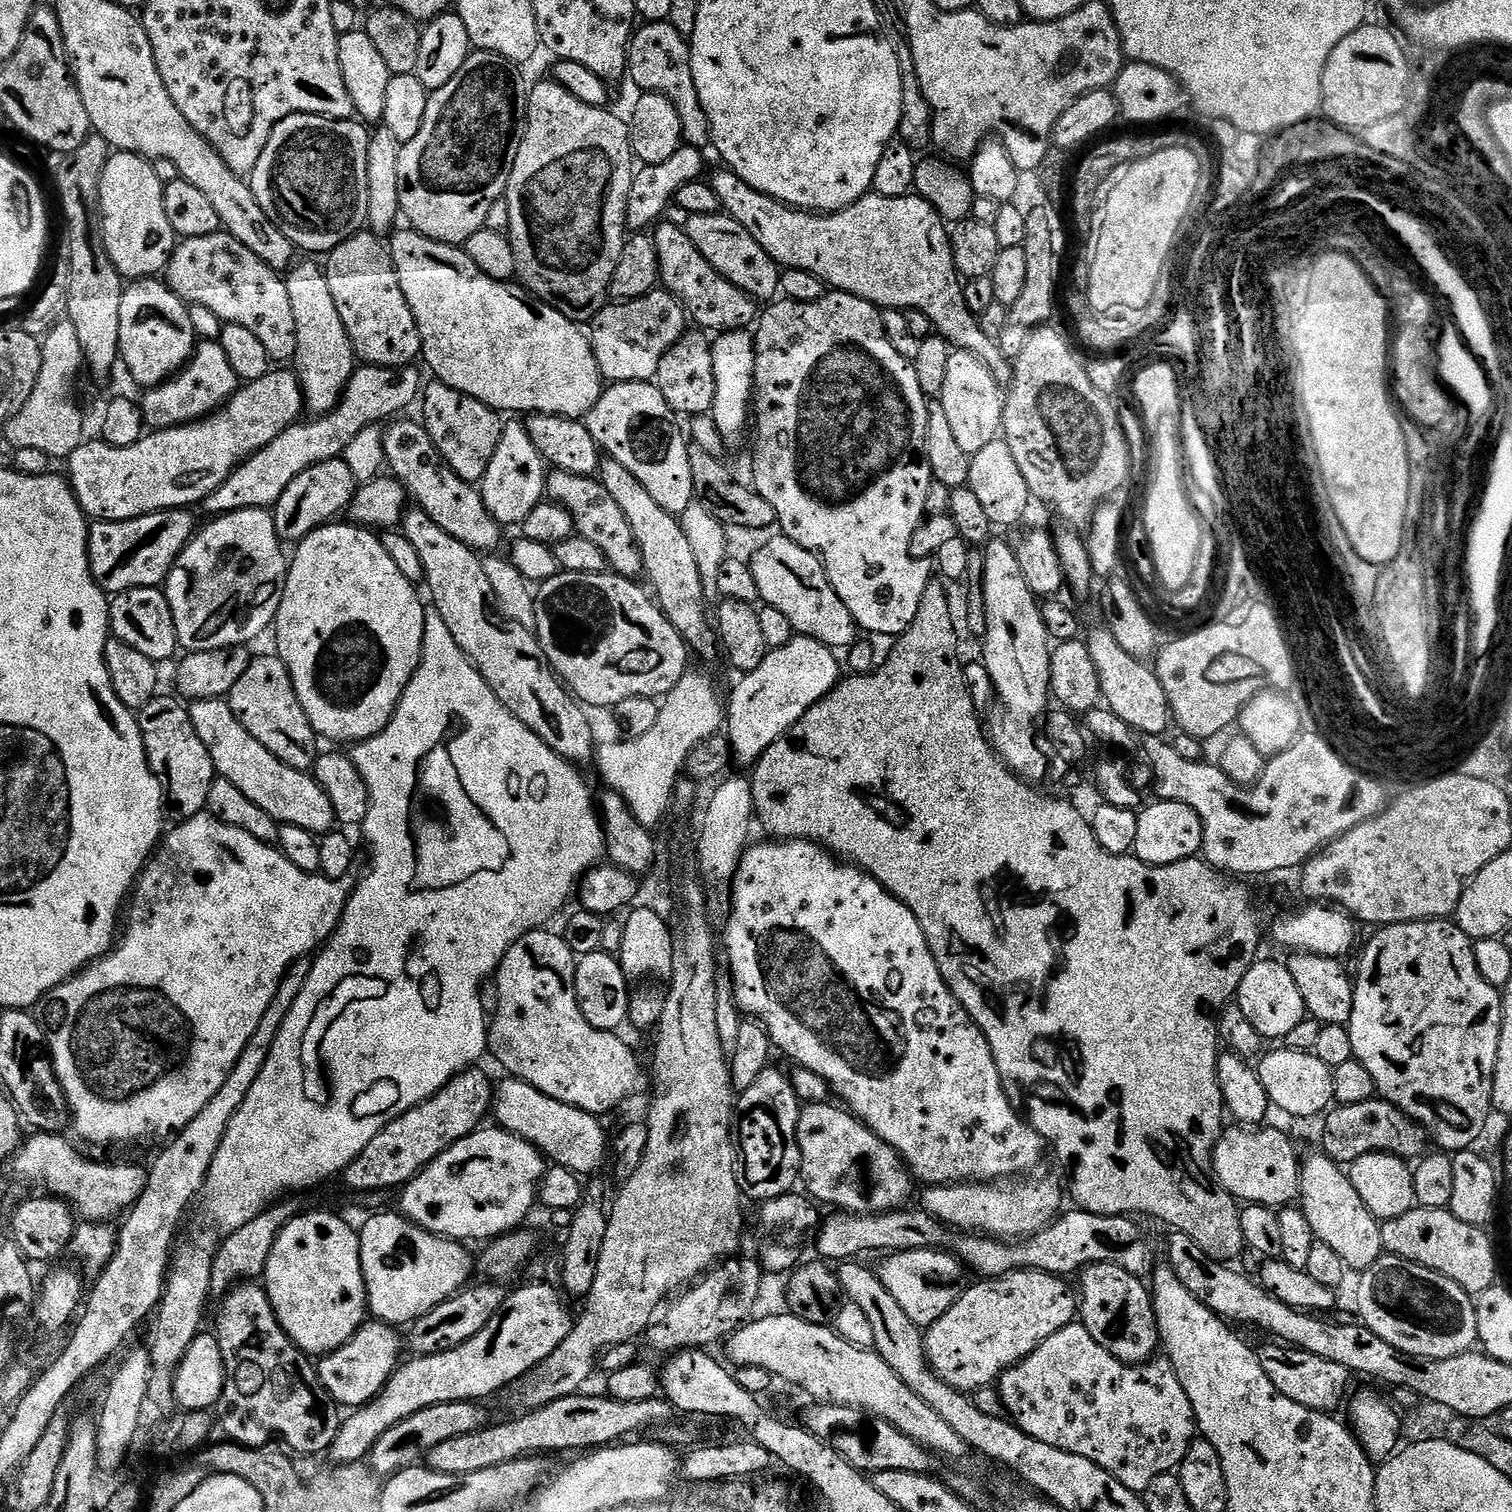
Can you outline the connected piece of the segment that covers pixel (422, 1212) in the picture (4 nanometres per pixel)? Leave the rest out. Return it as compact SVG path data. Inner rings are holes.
M499 1126L481 1127L479 1130L454 1142L434 1162L430 1162L413 1180L403 1185L399 1193L399 1211L413 1220L418 1226L436 1236L447 1236L450 1240L469 1242L480 1240L487 1242L505 1232L515 1232L520 1224L532 1212L532 1207L538 1204L538 1189L540 1179L546 1171L546 1160L535 1144L506 1132Z

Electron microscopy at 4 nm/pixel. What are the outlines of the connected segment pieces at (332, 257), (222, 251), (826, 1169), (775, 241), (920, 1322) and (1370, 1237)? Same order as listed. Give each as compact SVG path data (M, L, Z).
M361 230L342 246L327 253L326 271L330 282L330 294L334 294L334 306L338 306L338 314L342 317L342 326L346 326L346 334L350 334L350 342L357 357L365 365L402 369L409 367L421 355L420 331L414 322L414 314L406 302L406 294L402 294L402 286L398 282L396 267L392 261L391 251L386 247L379 235L371 230Z
M221 230L202 238L181 239L175 252L168 260L166 283L174 294L178 294L185 304L206 306L217 315L224 324L246 326L266 346L269 361L291 361L296 354L298 338L294 330L294 314L290 311L290 294L284 285L285 277L275 272L269 264L262 262L254 250L246 250L238 238L229 236Z
M832 1102L805 1103L801 1107L798 1142L802 1180L803 1183L808 1183L807 1195L821 1205L833 1204L833 1209L857 1214L895 1212L905 1207L912 1196L914 1180L904 1161L900 1159L900 1153L895 1152L891 1145L876 1135L864 1121L857 1120L851 1111L840 1108L835 1108Z
M723 171L710 177L711 186L718 194L723 211L742 226L746 226L746 230L754 234L754 242L758 242L758 246L762 246L762 250L766 250L766 254L770 254L770 258L776 261L781 269L806 270L824 281L829 289L848 292L851 296L869 300L881 310L904 308L903 310L926 314L933 329L937 333L941 332L953 344L953 349L977 356L1002 386L1012 383L1012 364L1009 357L1002 354L997 341L986 338L979 319L966 306L964 284L962 277L956 272L952 257L949 229L934 210L934 206L930 206L930 202L915 194L898 198L869 194L837 212L817 214L794 208L791 204L781 204L773 196L751 188L735 172Z
M906 1250L885 1255L881 1260L884 1261L878 1267L878 1275L882 1286L886 1286L886 1290L890 1290L891 1296L898 1301L898 1306L906 1310L910 1322L914 1322L922 1330L927 1330L934 1322L938 1322L946 1314L946 1310L954 1306L966 1287L964 1263L951 1250Z
M1323 1154L1317 1156L1304 1156L1300 1165L1300 1194L1298 1197L1299 1207L1304 1209L1306 1222L1310 1222L1310 1230L1315 1234L1317 1241L1326 1243L1338 1254L1345 1269L1354 1270L1353 1273L1359 1274L1374 1266L1374 1262L1379 1260L1384 1252L1384 1243L1380 1233L1380 1224L1371 1210L1358 1198L1358 1190L1350 1182L1347 1171L1335 1160Z

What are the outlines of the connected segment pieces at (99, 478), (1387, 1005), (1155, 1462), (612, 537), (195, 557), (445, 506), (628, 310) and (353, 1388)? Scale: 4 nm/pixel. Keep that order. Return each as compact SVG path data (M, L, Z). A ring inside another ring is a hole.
M269 370L265 376L257 380L249 380L236 393L231 396L223 408L217 408L211 416L205 416L203 420L195 420L193 424L179 424L176 428L161 428L159 430L149 431L140 437L138 442L134 442L134 446L110 446L104 443L103 439L89 439L78 446L73 453L66 459L68 472L66 471L66 479L72 486L72 493L78 498L80 509L84 511L85 516L93 521L98 520L129 520L130 518L138 518L145 516L151 512L167 512L169 508L188 508L189 506L199 505L202 500L210 494L213 494L228 478L241 463L248 457L255 455L256 452L262 451L270 442L278 438L283 431L286 431L292 424L297 423L301 419L300 412L305 411L304 407L304 391L300 389L300 379L296 376L295 371L276 372Z
M1451 919L1439 920L1412 920L1409 924L1390 924L1379 929L1380 932L1364 948L1360 956L1360 973L1355 973L1354 1010L1350 1014L1347 1030L1350 1034L1350 1046L1355 1060L1362 1062L1366 1070L1370 1070L1370 1078L1374 1078L1377 1093L1383 1099L1398 1106L1416 1121L1425 1133L1432 1135L1437 1149L1448 1154L1455 1154L1468 1150L1482 1128L1486 1125L1487 1116L1493 1112L1492 1091L1494 1090L1494 1074L1498 1062L1498 1042L1502 1034L1502 1014L1504 1002L1501 993L1482 974L1478 974L1478 962L1474 962L1473 941Z
M1073 1322L1058 1334L1046 1338L1025 1360L1007 1369L998 1381L1004 1411L1013 1424L1030 1438L1058 1446L1070 1454L1090 1458L1131 1492L1143 1493L1158 1474L1176 1472L1198 1436L1196 1415L1182 1390L1182 1382L1166 1358L1153 1358L1146 1364L1124 1364L1110 1350L1098 1346L1084 1325Z
M552 470L548 473L546 496L551 503L562 505L572 515L575 531L583 539L589 539L598 546L605 555L607 567L615 575L636 578L644 572L643 556L632 533L630 522L599 479Z
M267 508L240 509L224 515L217 515L208 520L209 524L199 529L192 541L184 547L180 557L174 562L166 581L166 595L170 602L170 610L174 614L174 630L178 634L178 645L185 653L201 652L202 650L218 650L219 648L238 648L247 645L247 640L260 636L264 631L273 627L276 611L280 608L280 599L284 593L284 580L288 577L289 561L282 547L282 541L276 535L276 517Z
M396 418L387 425L384 442L385 458L391 475L399 480L404 491L446 534L458 538L477 553L492 552L500 544L502 526L486 510L486 502L480 497L479 487L458 476L435 448L423 423Z
M657 290L637 300L609 303L590 324L594 358L598 358L600 373L604 376L605 381L622 384L635 380L655 381L658 362L662 362L664 355L679 342L680 337L686 331L684 320L686 321L684 305L681 304L678 297L667 290Z
M369 1319L338 1350L328 1353L319 1361L320 1381L337 1404L348 1410L355 1410L369 1404L386 1386L386 1382L401 1363L402 1336L395 1327L382 1320Z

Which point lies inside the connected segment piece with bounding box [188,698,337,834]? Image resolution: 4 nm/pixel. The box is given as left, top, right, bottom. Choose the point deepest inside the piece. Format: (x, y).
(292, 797)

